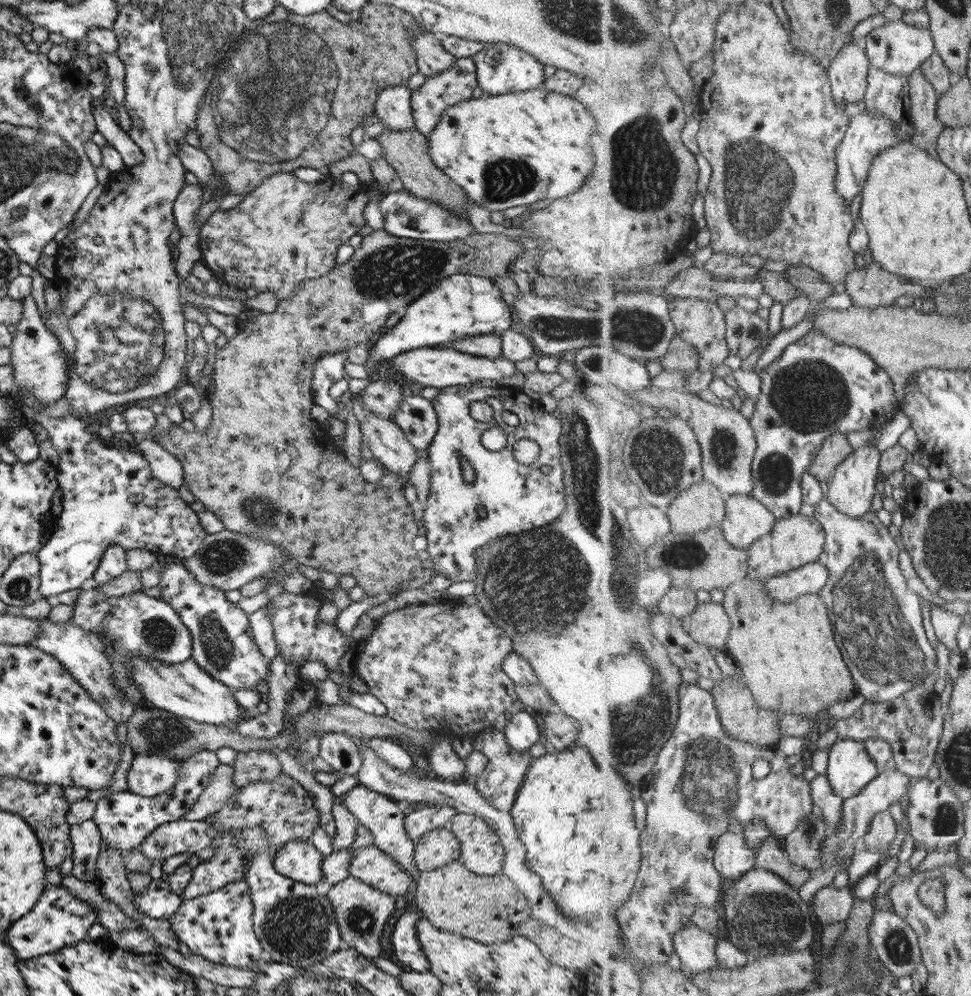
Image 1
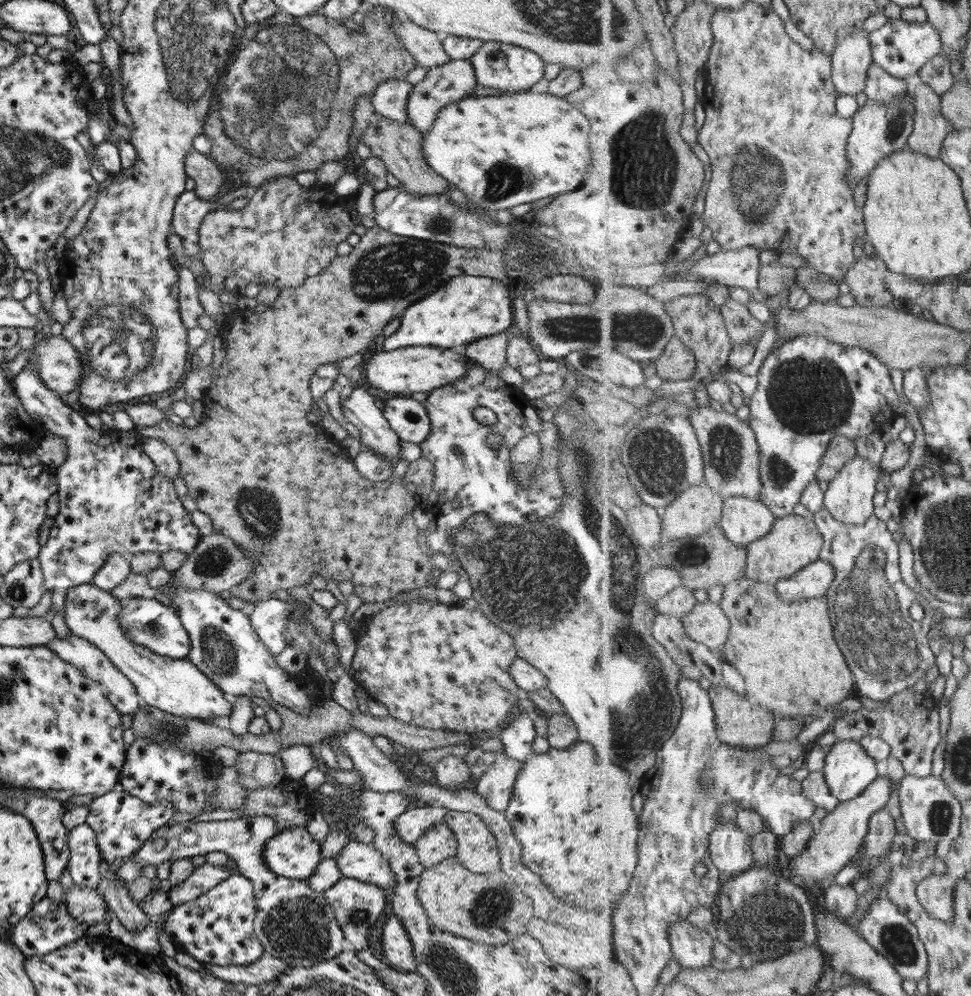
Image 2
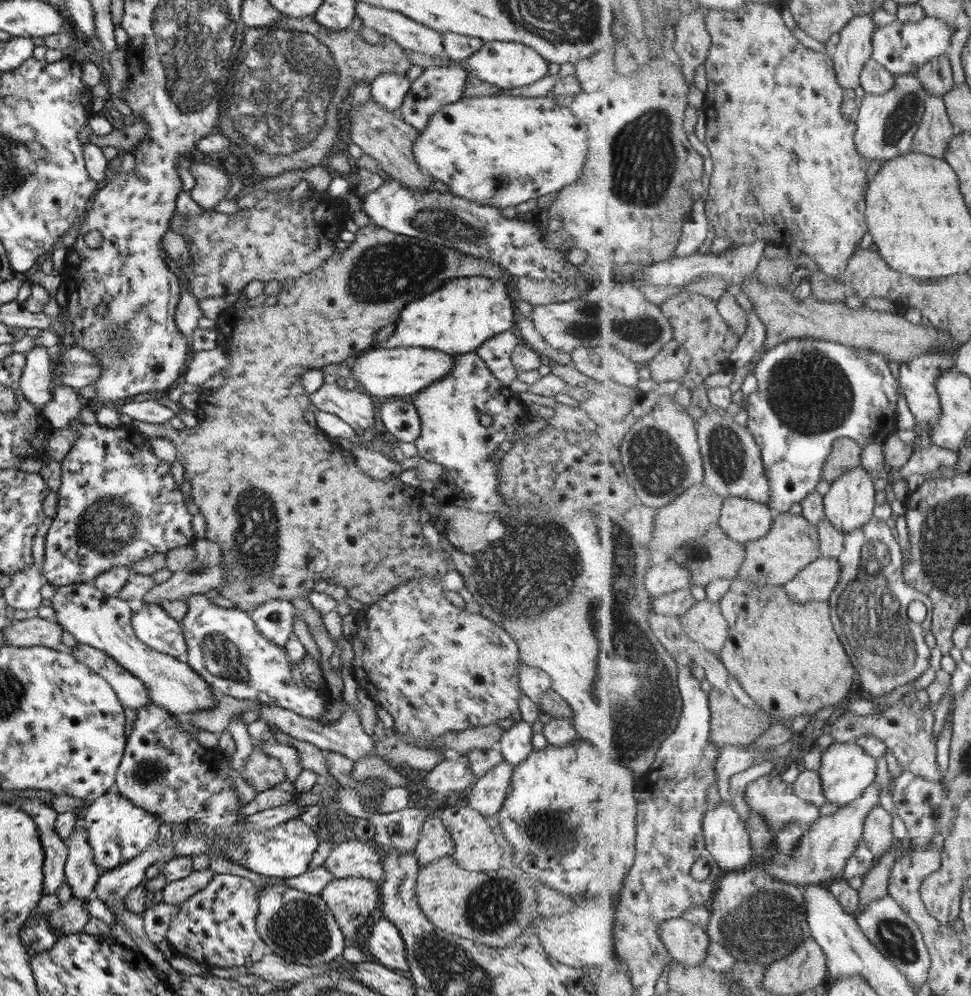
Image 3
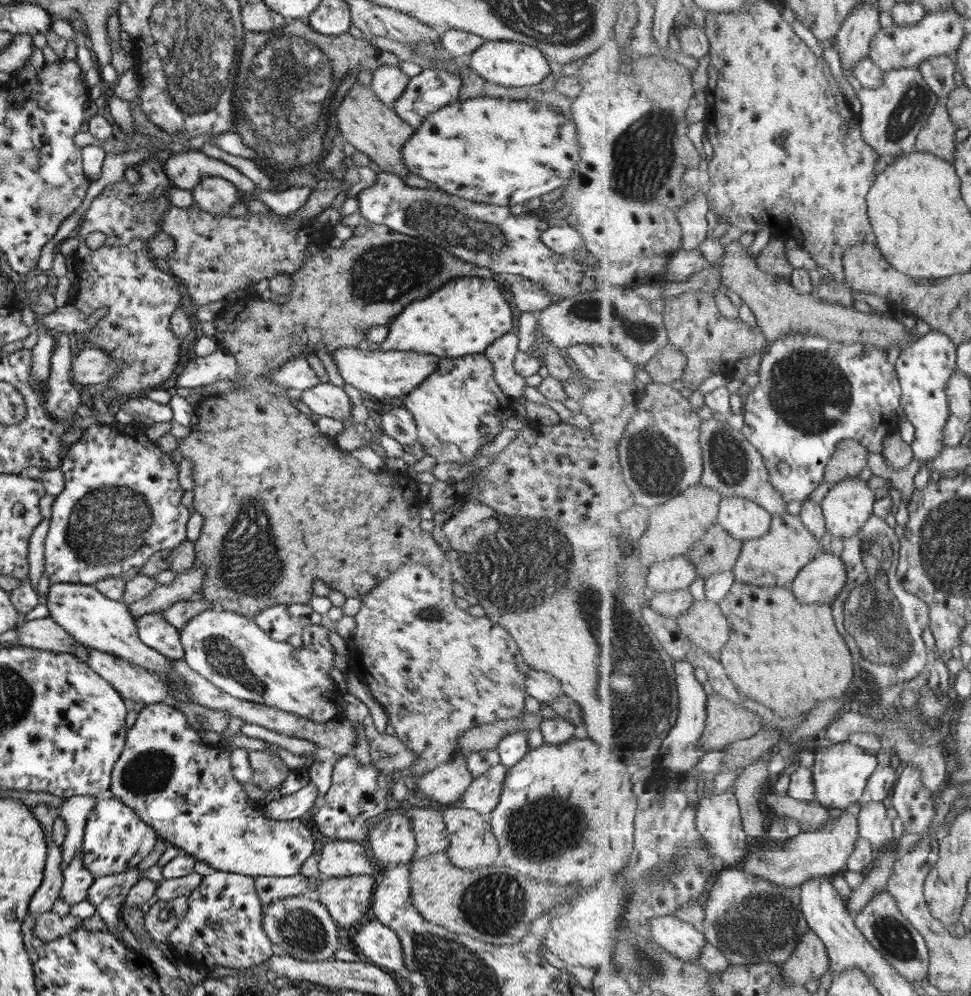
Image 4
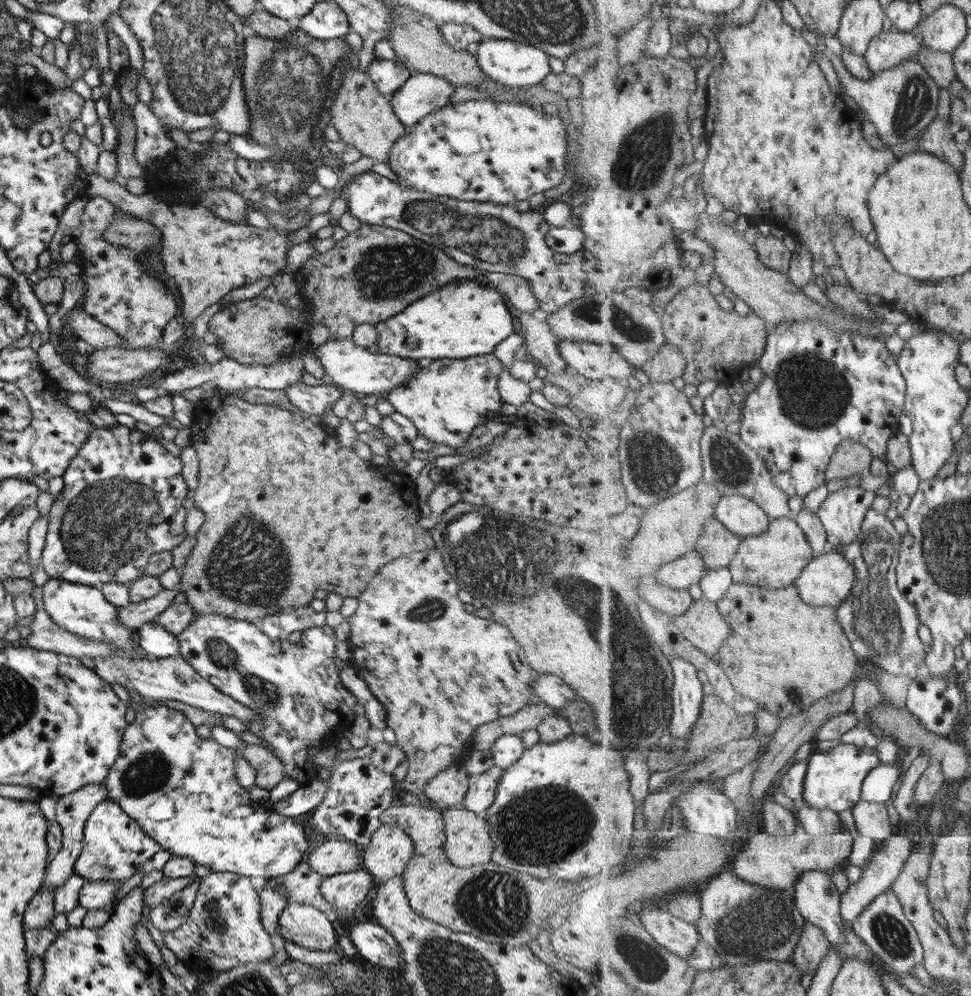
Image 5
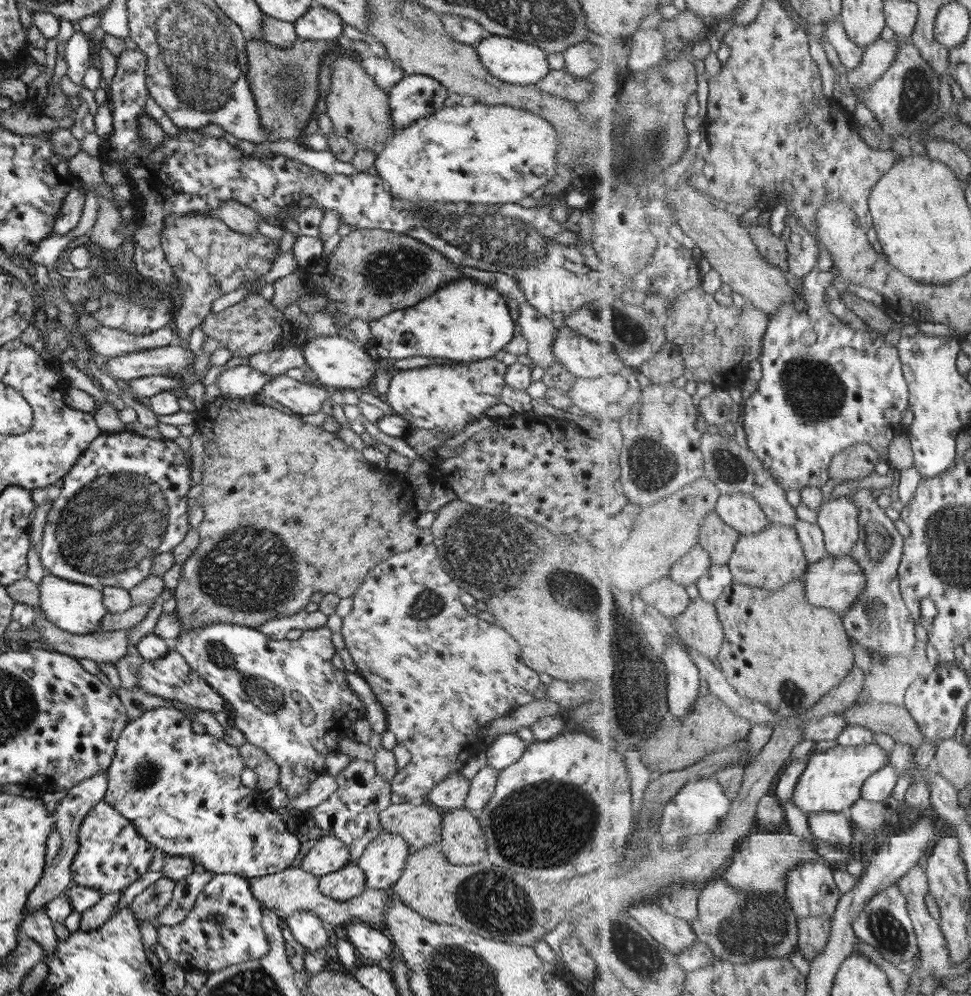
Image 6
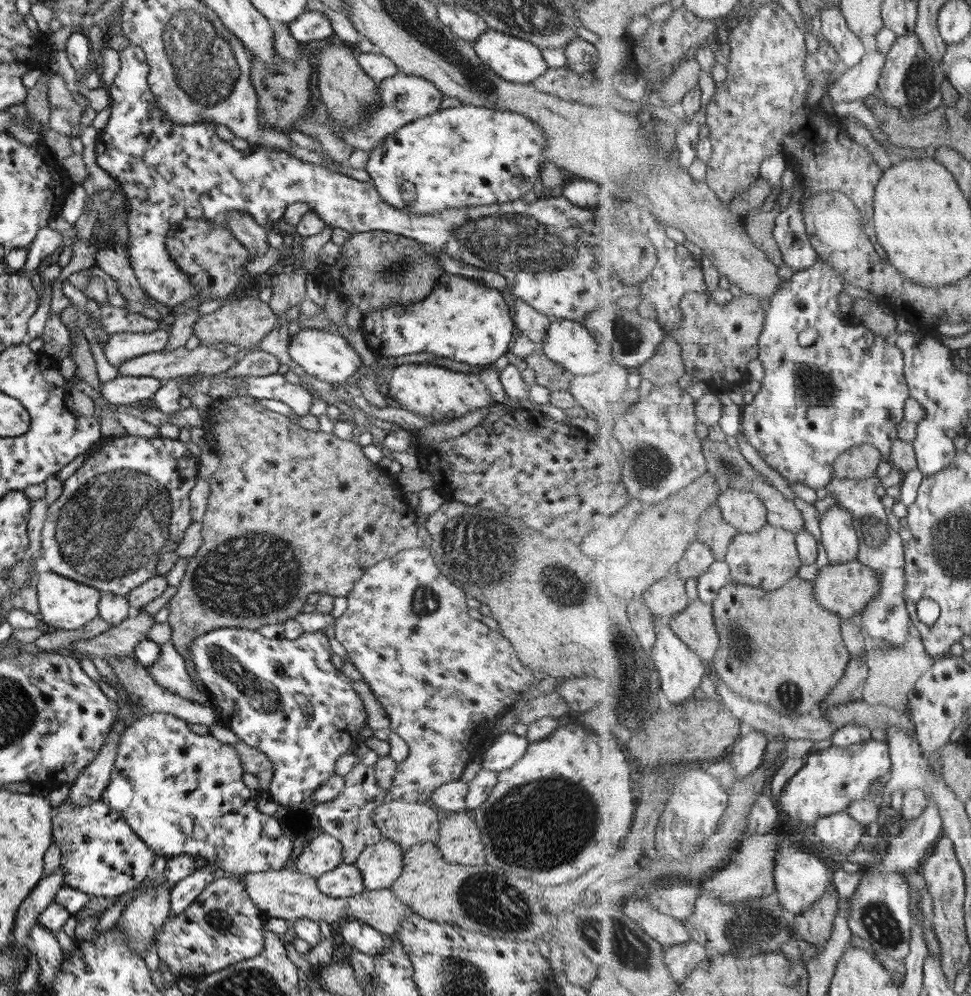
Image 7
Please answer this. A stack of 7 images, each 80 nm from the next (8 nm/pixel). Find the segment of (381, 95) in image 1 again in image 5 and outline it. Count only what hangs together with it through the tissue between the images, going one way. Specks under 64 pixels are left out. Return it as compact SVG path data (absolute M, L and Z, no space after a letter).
M377 58L369 62L366 72L371 82L377 87L377 90L382 95L385 95L387 99L396 92L397 87L400 87L402 82L405 82L410 73L410 71L405 67L399 66L395 61Z

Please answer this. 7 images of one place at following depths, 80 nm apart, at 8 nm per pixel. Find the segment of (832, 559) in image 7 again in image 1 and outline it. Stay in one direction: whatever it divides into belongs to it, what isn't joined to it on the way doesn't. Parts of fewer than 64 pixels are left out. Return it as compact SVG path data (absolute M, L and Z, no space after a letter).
M869 441L864 447L856 449L838 466L837 472L827 482L827 498L839 512L853 518L861 518L873 512L871 508L873 508L873 498L877 492L875 488L877 488L877 482L883 479L880 472L881 459L882 453L875 448L875 443Z

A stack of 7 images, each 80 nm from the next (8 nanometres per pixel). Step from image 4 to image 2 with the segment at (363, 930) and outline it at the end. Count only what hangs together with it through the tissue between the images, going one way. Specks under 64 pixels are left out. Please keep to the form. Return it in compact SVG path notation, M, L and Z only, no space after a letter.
M390 916L383 922L379 946L381 946L383 958L389 962L389 967L401 972L415 972L412 944L400 918Z

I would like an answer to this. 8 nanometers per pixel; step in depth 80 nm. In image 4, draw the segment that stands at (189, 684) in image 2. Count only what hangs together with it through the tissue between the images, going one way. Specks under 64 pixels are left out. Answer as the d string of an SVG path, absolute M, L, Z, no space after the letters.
M54 582L48 586L43 604L46 606L48 616L52 618L52 621L81 645L99 652L106 652L161 675L172 688L172 692L168 694L165 700L166 703L174 706L175 702L189 701L186 682L182 680L182 676L170 672L172 663L169 658L159 654L139 640L135 621L131 618L126 603L122 600L117 602L105 598L105 595L91 584Z

